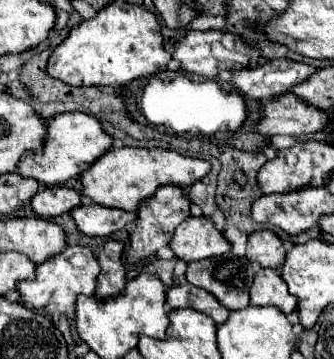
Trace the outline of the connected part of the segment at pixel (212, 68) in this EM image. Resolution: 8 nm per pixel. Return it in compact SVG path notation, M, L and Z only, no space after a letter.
M188 31L176 41L176 49L174 49L176 61L180 61L180 69L188 71L190 75L214 79L220 73L218 61L216 57L212 57L212 51L210 51L214 41L222 43L230 51L244 55L248 59L244 67L256 67L258 55L238 37L222 31Z

